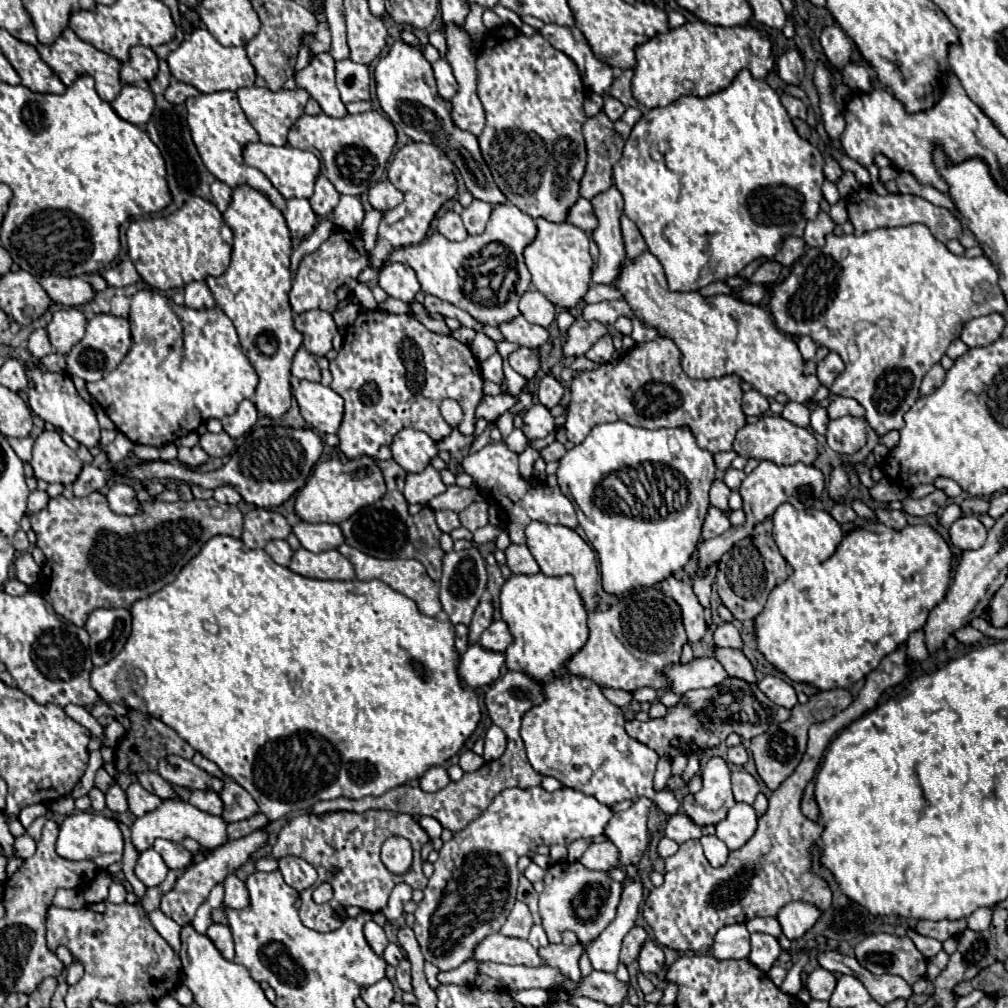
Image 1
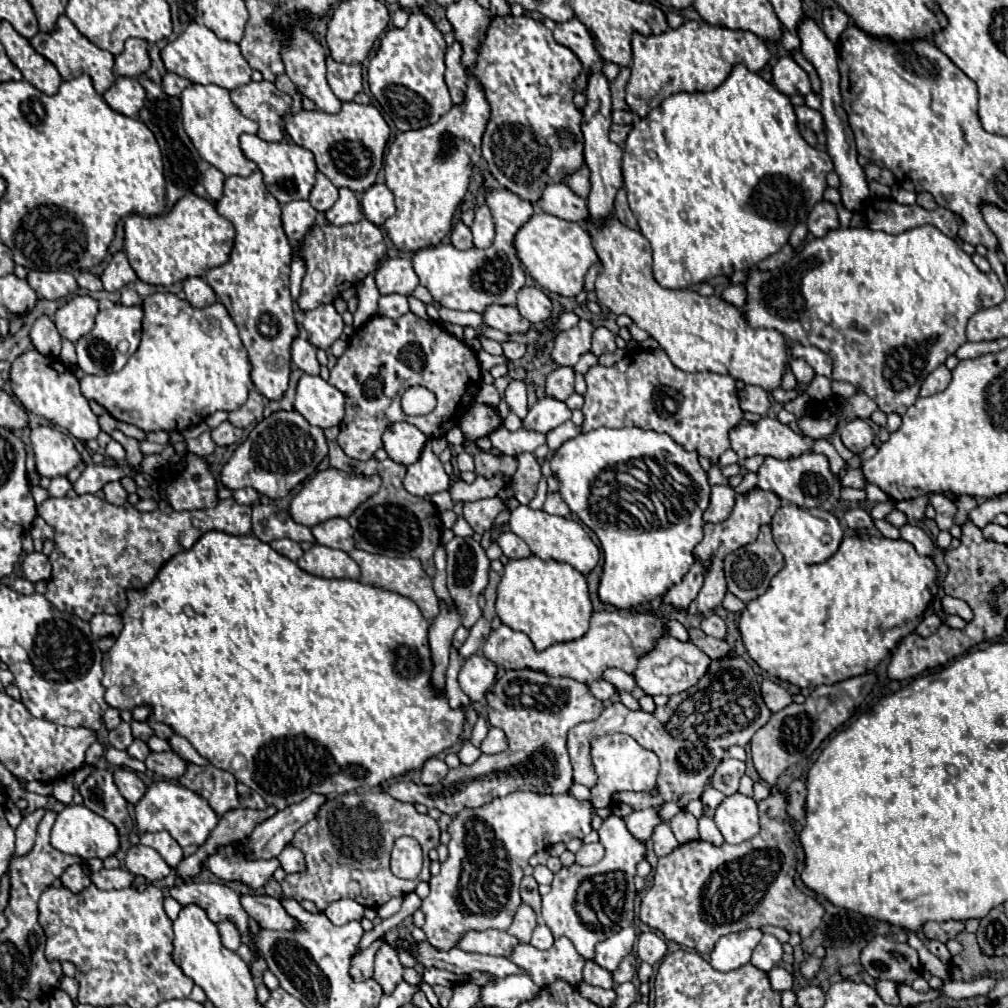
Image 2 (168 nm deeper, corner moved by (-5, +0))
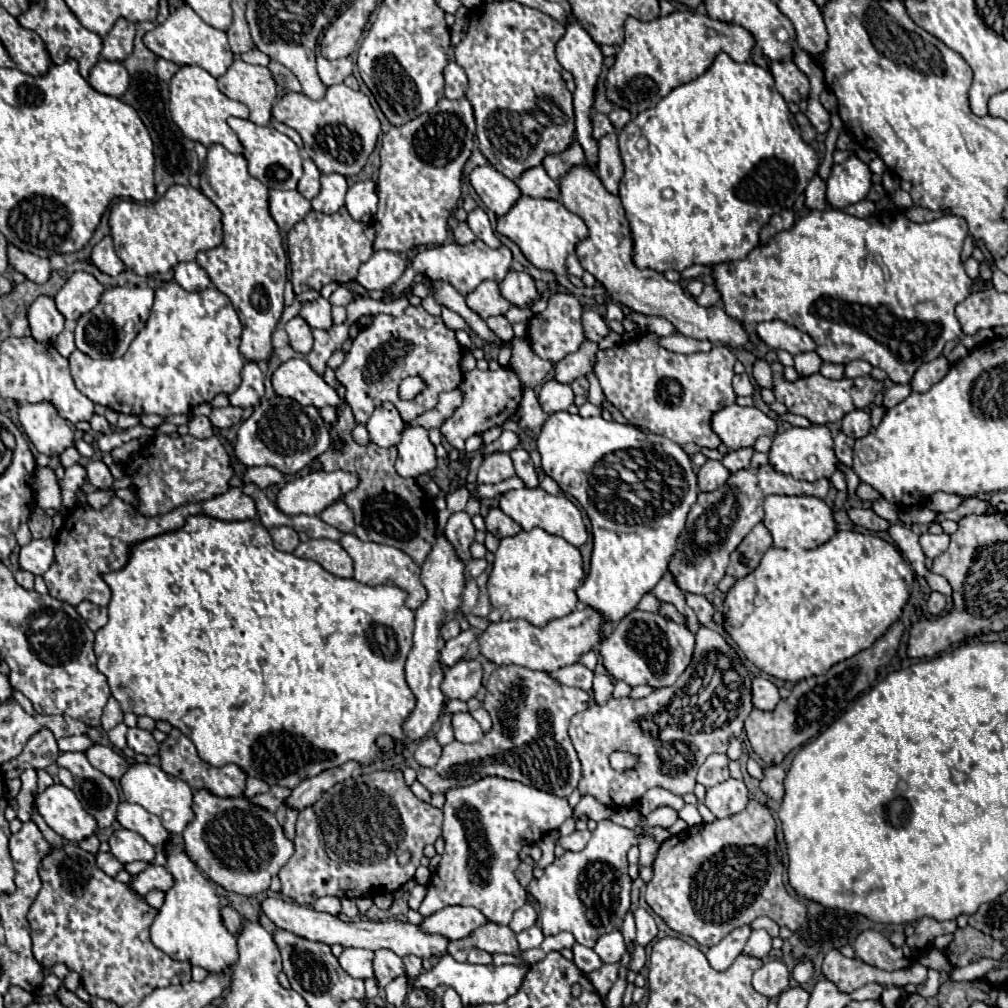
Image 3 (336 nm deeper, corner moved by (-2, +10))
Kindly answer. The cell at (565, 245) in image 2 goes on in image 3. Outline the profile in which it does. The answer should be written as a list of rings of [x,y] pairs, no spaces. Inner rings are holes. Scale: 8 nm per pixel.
[[[522,196],[508,214],[504,214],[498,220],[496,230],[510,238],[520,250],[522,254],[528,258],[528,262],[532,262],[538,270],[546,270],[546,272],[554,272],[558,276],[568,276],[570,282],[576,287],[584,287],[581,278],[570,276],[566,272],[566,258],[570,254],[574,254],[574,248],[578,242],[586,240],[588,236],[588,228],[582,222],[580,216],[572,214],[570,210],[566,210],[566,206],[560,200],[544,200],[544,198],[530,198],[530,196]]]

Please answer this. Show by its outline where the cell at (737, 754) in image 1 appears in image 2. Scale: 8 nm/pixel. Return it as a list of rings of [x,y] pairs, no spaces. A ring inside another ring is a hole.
[[[725,756],[723,762],[717,766],[715,774],[711,776],[711,786],[727,796],[735,794],[739,788],[739,778],[743,774],[745,774],[745,762]]]

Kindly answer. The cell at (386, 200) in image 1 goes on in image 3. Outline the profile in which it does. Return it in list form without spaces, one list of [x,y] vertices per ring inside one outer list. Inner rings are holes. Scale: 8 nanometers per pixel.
[[[374,180],[356,182],[346,194],[346,208],[350,216],[358,222],[372,222],[378,210],[378,188]]]

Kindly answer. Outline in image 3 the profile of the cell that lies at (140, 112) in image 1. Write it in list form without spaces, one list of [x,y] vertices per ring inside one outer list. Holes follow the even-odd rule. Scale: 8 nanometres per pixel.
[[[98,60],[98,64],[90,70],[88,82],[100,94],[120,98],[122,92],[126,92],[126,84],[130,84],[130,76],[124,64],[110,62],[110,60]]]

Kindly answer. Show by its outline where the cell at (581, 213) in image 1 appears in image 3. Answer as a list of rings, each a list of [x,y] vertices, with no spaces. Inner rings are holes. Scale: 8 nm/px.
[[[542,166],[526,170],[516,184],[522,190],[522,194],[532,196],[532,198],[548,198],[548,200],[558,200],[560,198],[558,182],[554,182]]]

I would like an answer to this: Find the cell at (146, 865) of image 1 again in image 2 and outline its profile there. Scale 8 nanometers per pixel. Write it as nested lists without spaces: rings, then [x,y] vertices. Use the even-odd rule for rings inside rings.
[[[135,844],[127,850],[125,868],[135,876],[145,876],[149,882],[163,880],[171,870],[167,862],[157,854],[157,850],[143,844]]]

